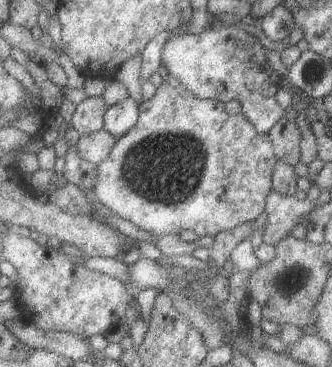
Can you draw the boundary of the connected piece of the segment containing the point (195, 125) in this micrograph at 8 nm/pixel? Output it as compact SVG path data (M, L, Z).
M169 74L167 80L159 87L159 92L153 100L143 100L140 105L140 121L127 136L118 139L117 146L113 149L111 156L99 165L99 182L97 182L96 198L110 208L119 217L127 219L141 228L141 231L155 233L157 236L166 234L181 234L185 230L194 230L199 236L217 236L224 230L233 230L235 226L257 220L261 212L265 210L265 202L272 188L272 175L276 170L279 157L272 137L261 134L256 125L245 116L243 112L231 114L226 103L215 99L202 99L195 92L191 92L179 76Z

